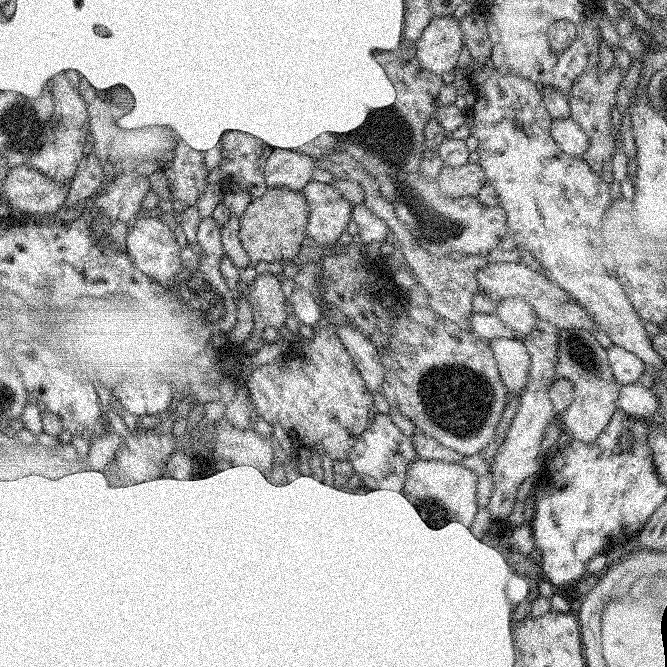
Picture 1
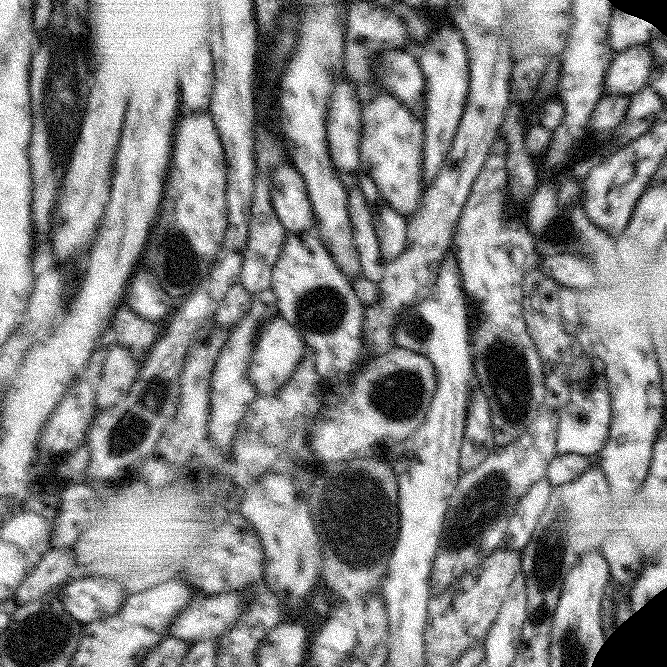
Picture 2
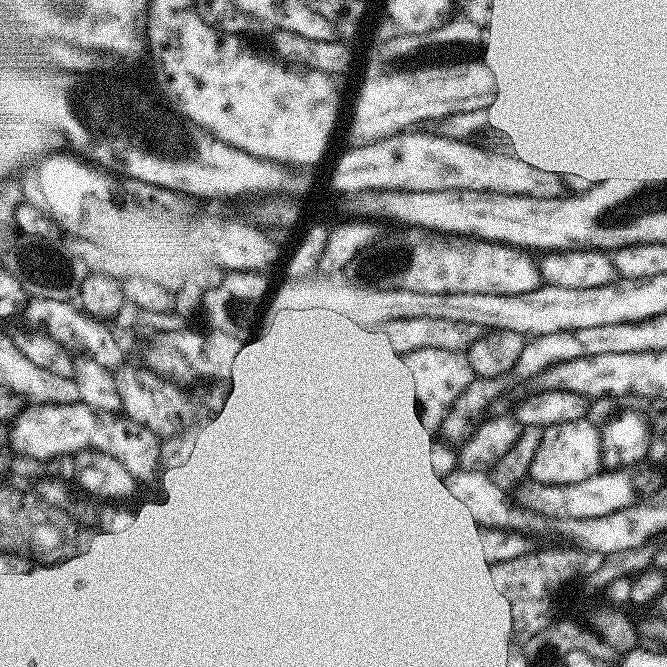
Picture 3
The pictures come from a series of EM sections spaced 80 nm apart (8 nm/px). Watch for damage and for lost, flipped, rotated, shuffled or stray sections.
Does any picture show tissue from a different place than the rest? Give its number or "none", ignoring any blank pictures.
1

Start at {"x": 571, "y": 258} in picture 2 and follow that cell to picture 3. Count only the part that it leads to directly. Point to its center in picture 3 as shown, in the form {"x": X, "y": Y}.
{"x": 512, "y": 666}

